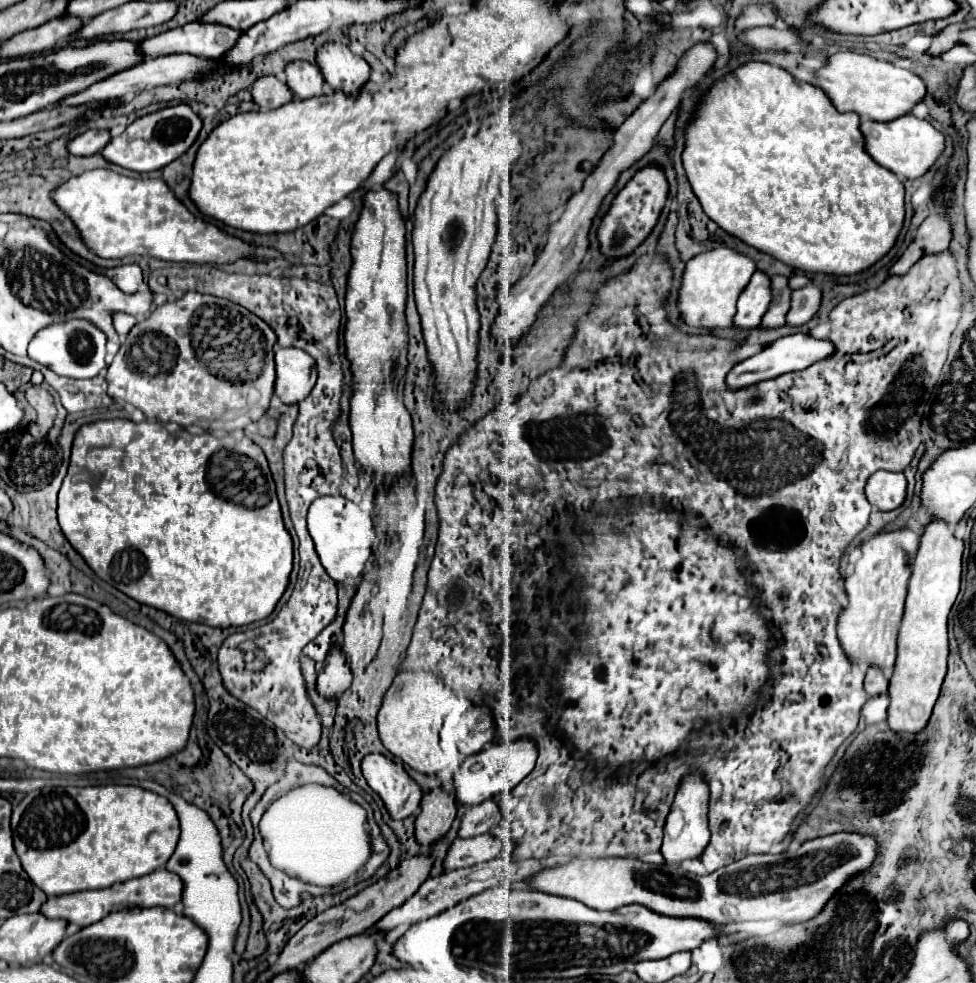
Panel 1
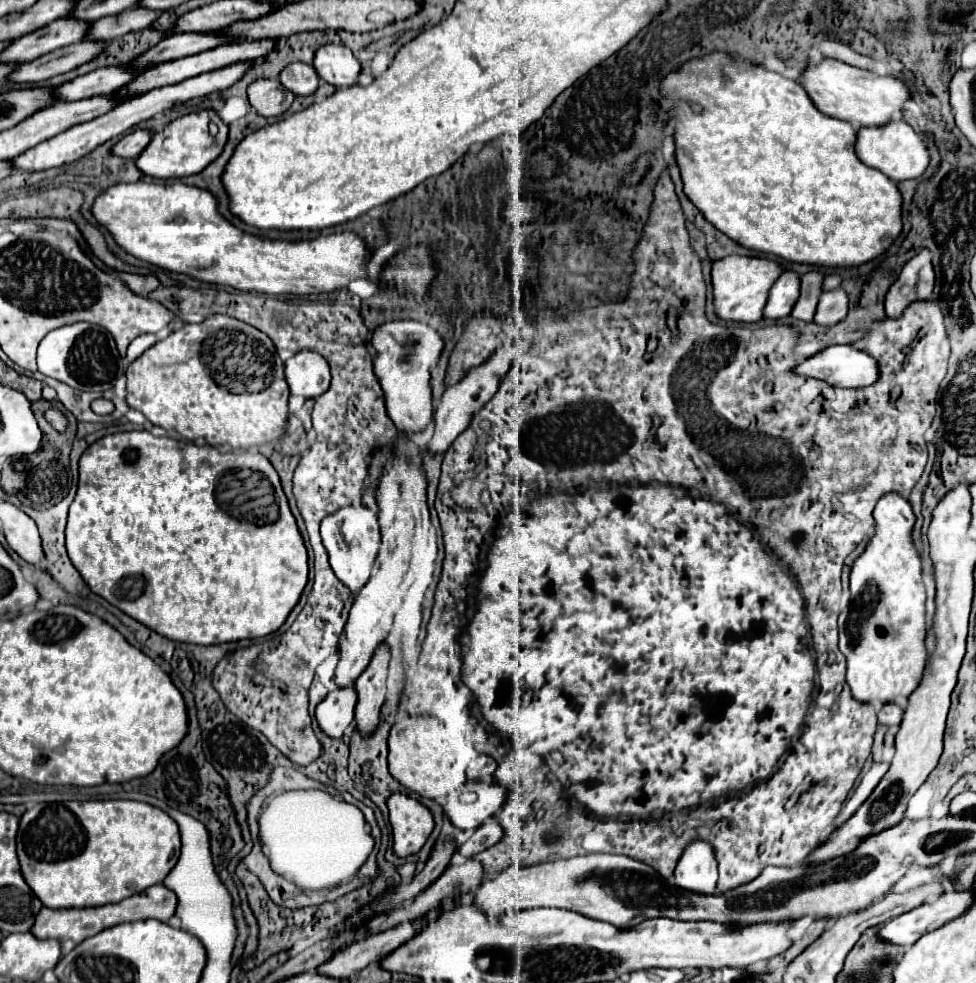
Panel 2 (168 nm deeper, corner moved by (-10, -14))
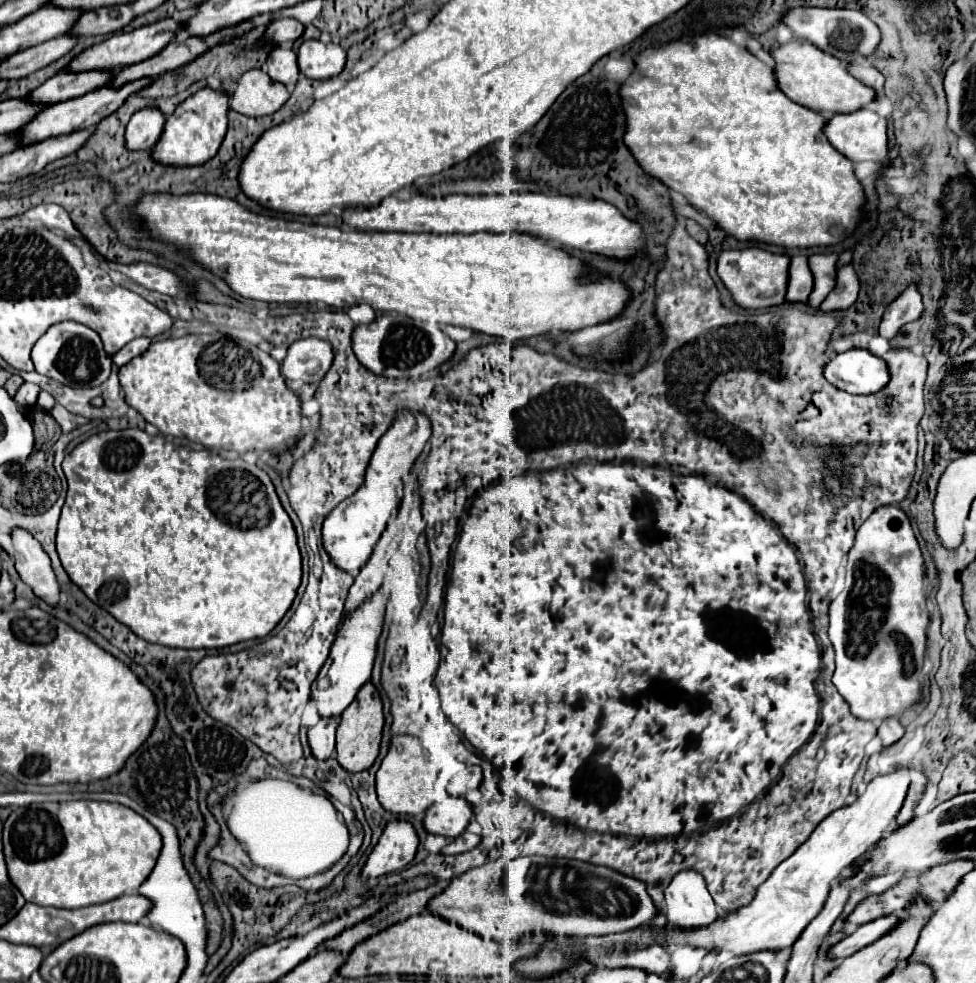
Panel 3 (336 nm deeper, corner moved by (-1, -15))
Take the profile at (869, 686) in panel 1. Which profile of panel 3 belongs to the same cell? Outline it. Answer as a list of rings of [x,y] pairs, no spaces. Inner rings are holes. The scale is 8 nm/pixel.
[[[893,717],[893,719],[885,719],[885,721],[881,723],[879,731],[877,731],[877,735],[881,737],[883,747],[891,747],[891,745],[895,745],[895,743],[903,737],[903,733],[905,733],[905,729],[903,729],[901,723],[897,721],[897,717]]]

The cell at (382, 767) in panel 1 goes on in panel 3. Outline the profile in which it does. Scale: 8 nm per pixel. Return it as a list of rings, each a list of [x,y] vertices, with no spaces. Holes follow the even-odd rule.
[[[391,821],[371,855],[367,857],[361,877],[381,877],[405,869],[417,853],[417,833],[407,821]]]

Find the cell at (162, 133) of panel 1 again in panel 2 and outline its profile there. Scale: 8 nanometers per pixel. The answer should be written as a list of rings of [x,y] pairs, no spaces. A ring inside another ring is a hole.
[[[212,110],[192,112],[174,122],[170,122],[164,130],[156,132],[150,144],[136,158],[136,168],[152,178],[184,178],[202,172],[224,148],[228,138],[228,126],[220,120],[220,116]]]

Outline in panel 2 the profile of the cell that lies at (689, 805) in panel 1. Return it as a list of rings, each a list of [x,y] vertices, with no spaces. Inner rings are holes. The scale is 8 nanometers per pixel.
[[[690,842],[674,870],[676,886],[700,894],[716,894],[716,880],[718,870],[710,842]]]

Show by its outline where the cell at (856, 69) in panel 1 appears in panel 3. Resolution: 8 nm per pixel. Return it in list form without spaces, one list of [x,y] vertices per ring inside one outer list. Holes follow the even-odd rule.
[[[789,41],[773,49],[775,59],[775,81],[777,87],[803,107],[809,107],[825,117],[835,113],[853,113],[871,101],[875,101],[875,91],[857,81],[839,59],[829,53],[823,53],[809,41]]]

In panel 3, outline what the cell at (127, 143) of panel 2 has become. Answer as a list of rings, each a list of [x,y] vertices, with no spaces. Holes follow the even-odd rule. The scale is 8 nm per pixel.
[[[145,107],[139,109],[129,125],[127,125],[127,133],[125,133],[125,141],[127,141],[127,149],[151,149],[165,127],[165,117],[157,107]]]

